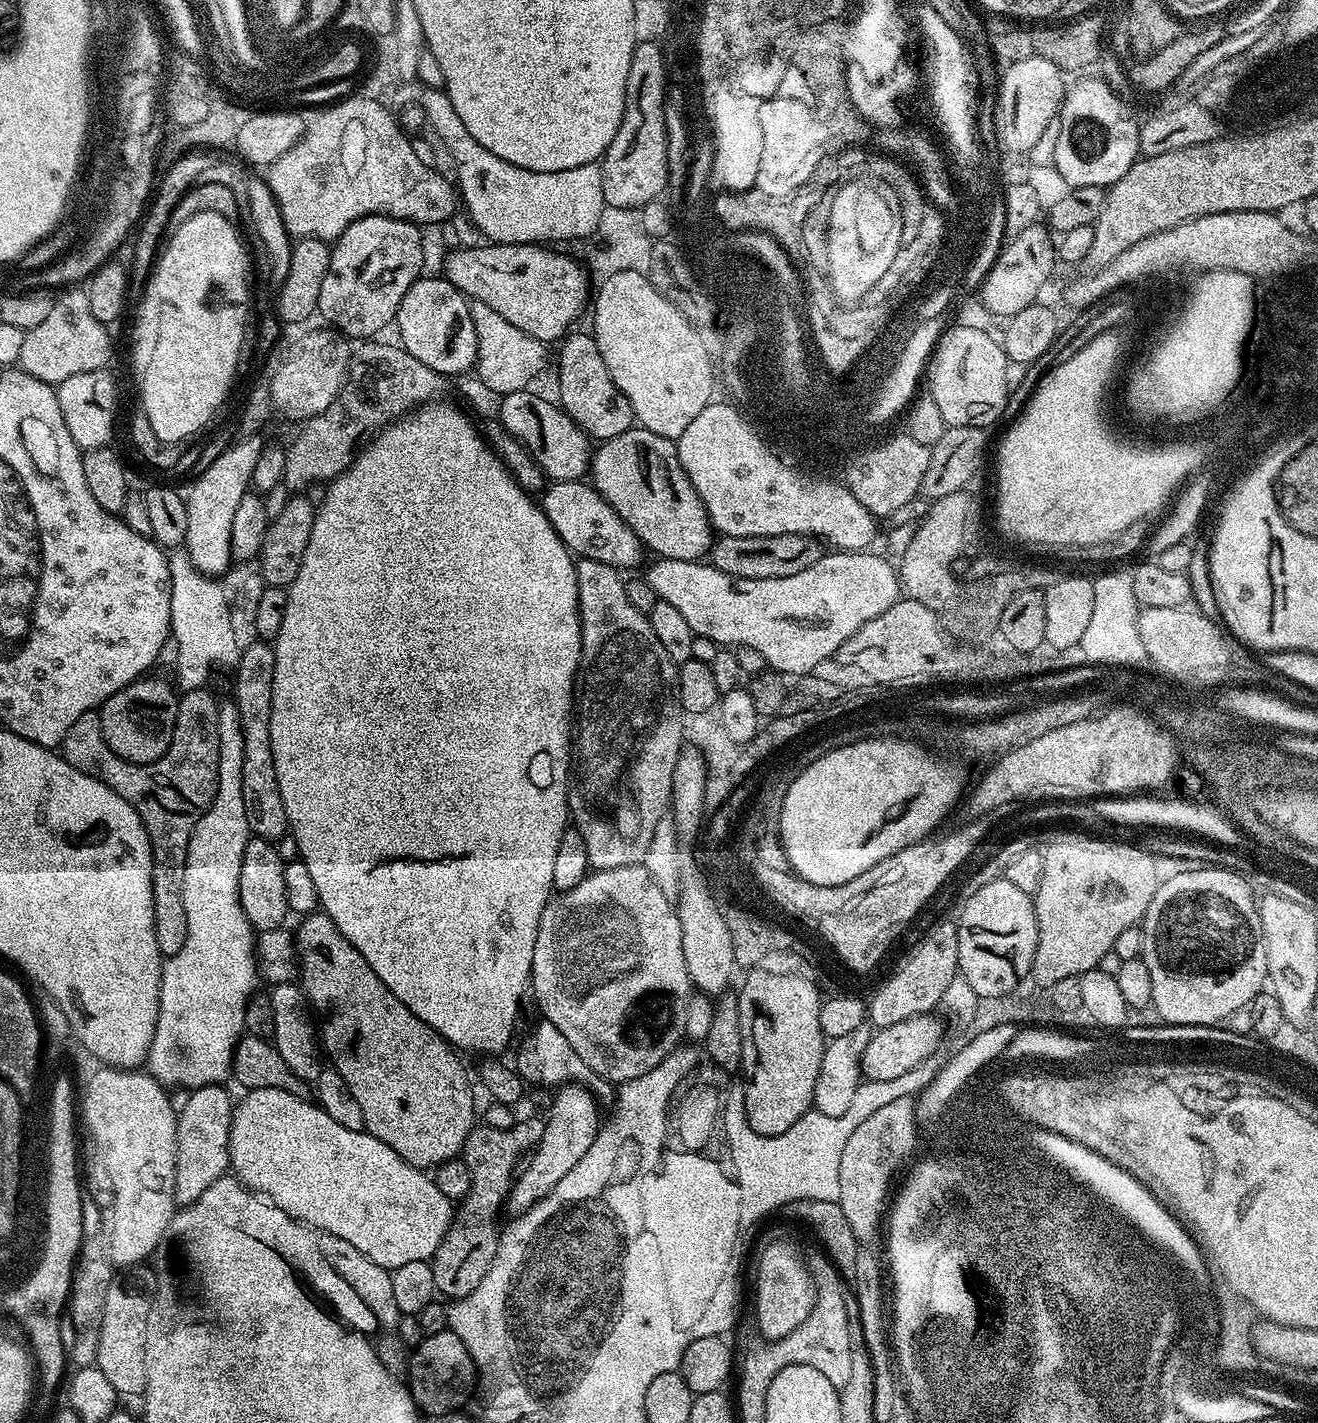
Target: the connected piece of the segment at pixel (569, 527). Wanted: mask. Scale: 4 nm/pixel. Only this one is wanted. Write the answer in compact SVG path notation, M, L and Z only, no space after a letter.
M584 480L549 483L542 493L542 507L546 518L550 518L550 526L554 526L560 535L561 542L577 557L606 562L617 570L636 568L645 563L646 549L640 543L638 534L634 534L634 530L612 509L610 502L601 498L591 483Z

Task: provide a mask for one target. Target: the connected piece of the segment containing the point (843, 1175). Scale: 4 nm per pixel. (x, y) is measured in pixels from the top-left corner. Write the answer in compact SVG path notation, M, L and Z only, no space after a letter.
M907 1096L882 1106L870 1114L862 1125L850 1134L842 1150L839 1166L839 1198L841 1210L848 1220L851 1235L862 1240L870 1239L876 1232L880 1220L885 1217L892 1188L890 1184L906 1160L915 1155L917 1103L915 1097Z

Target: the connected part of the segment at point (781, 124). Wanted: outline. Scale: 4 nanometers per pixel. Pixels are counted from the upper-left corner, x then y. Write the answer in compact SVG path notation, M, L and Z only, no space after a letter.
M790 94L786 101L778 100L776 109L760 107L763 150L758 164L756 187L770 197L787 199L794 190L804 185L821 161L829 155L838 143L838 132L828 128L828 112L814 112L810 104Z

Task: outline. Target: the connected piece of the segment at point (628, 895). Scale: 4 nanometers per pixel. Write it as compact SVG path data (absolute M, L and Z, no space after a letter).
M643 864L634 866L618 866L617 868L601 868L584 877L578 886L553 895L547 906L542 910L542 918L538 922L538 938L534 942L534 962L532 963L532 979L530 981L530 996L536 999L540 1007L539 1015L545 1020L554 1022L562 1035L568 1039L570 1046L578 1053L578 1058L590 1066L593 1077L607 1080L613 1086L619 1086L634 1078L642 1078L654 1066L658 1066L676 1048L681 1047L685 1039L686 1006L694 995L692 979L686 970L686 954L682 954L682 926L679 911L673 901L662 894L662 886L650 878Z

